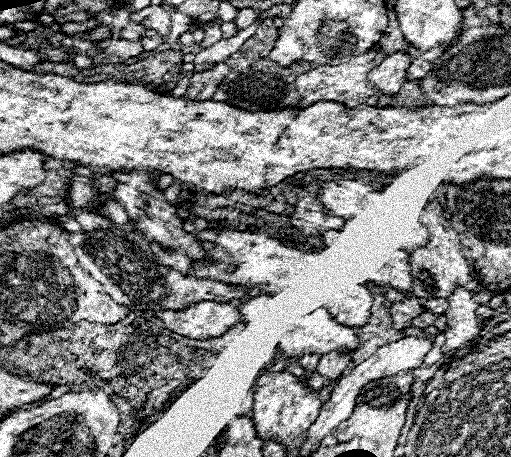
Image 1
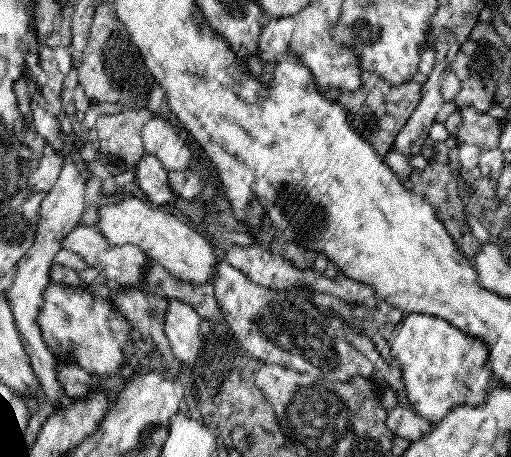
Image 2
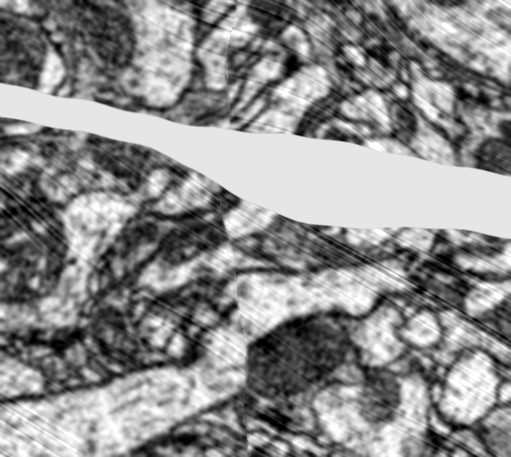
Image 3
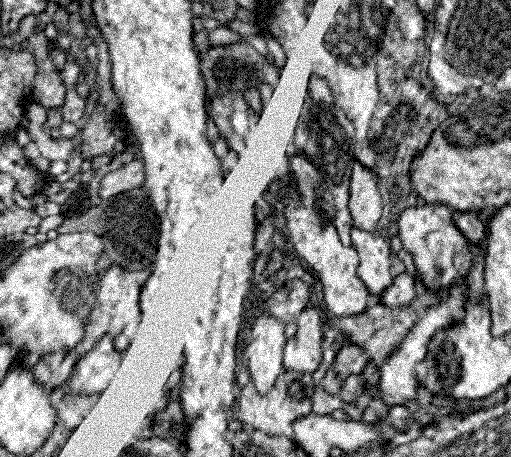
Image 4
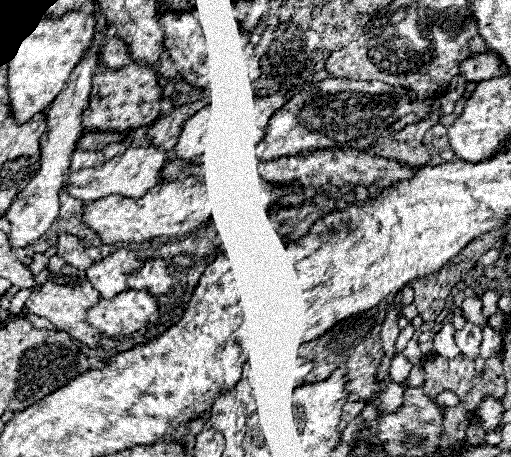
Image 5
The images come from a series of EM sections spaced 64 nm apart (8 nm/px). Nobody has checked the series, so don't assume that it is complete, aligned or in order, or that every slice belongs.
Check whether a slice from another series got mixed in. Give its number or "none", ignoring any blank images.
none

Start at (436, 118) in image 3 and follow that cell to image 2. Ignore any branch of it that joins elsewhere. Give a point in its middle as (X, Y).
(46, 175)

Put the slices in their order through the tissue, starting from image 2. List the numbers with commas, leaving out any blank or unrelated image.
2, 5, 1, 4, 3

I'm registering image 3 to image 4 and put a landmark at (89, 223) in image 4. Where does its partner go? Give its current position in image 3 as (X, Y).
(297, 409)

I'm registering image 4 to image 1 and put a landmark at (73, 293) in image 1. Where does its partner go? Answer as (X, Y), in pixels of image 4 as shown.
(352, 60)

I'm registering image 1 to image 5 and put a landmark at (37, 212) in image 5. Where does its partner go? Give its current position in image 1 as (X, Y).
(399, 352)

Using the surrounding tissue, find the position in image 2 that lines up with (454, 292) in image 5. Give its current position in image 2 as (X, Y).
(462, 198)

